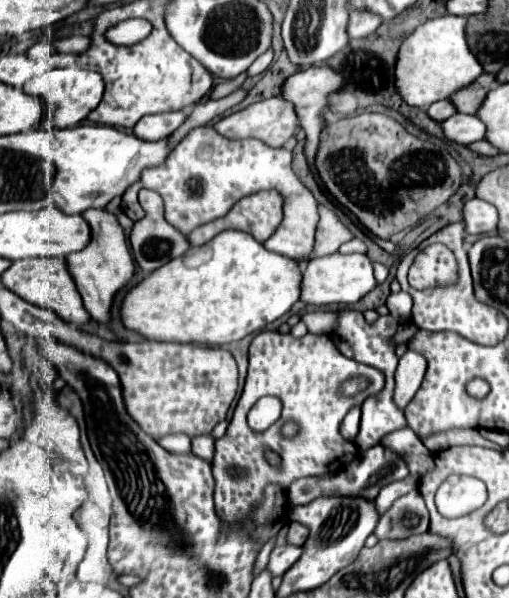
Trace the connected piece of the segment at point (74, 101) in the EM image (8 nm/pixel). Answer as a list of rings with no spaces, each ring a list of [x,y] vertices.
[[[66,67],[66,69],[52,69],[46,75],[38,77],[30,85],[24,87],[26,93],[30,95],[40,95],[44,99],[54,99],[58,105],[58,113],[54,119],[46,119],[42,123],[44,129],[54,129],[54,127],[74,127],[82,119],[88,117],[88,113],[102,101],[104,95],[104,79],[96,71],[86,71],[78,67]]]

